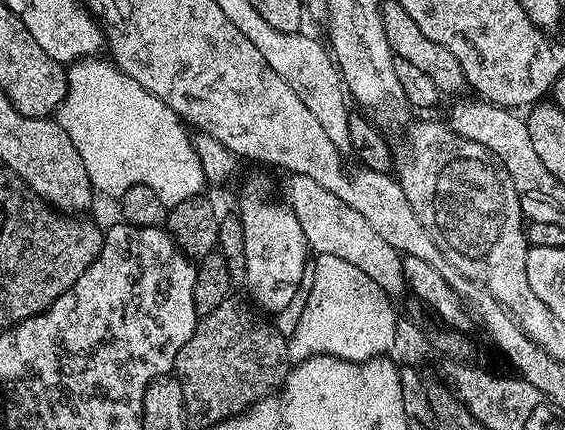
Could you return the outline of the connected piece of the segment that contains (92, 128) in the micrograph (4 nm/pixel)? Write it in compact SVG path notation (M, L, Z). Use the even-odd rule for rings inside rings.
M81 59L67 66L68 90L58 110L60 126L66 135L70 135L70 143L78 147L78 155L82 155L82 163L86 163L86 175L90 175L93 190L118 199L130 187L145 185L169 207L201 196L206 188L204 172L190 133L188 137L185 122L174 110L166 107L162 99L146 91L142 83L130 79L130 75L116 68L111 60L100 60Z

